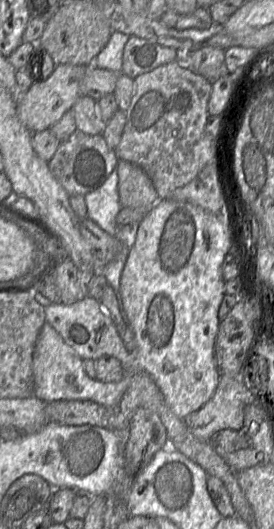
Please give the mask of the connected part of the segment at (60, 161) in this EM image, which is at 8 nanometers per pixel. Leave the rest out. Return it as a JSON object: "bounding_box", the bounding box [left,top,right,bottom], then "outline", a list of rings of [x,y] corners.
{"bounding_box":[48,129,118,196],"outline":[[[77,129],[67,140],[61,142],[48,165],[69,196],[85,196],[104,183],[117,167],[118,161],[115,151],[108,147],[102,134],[88,135]]]}

